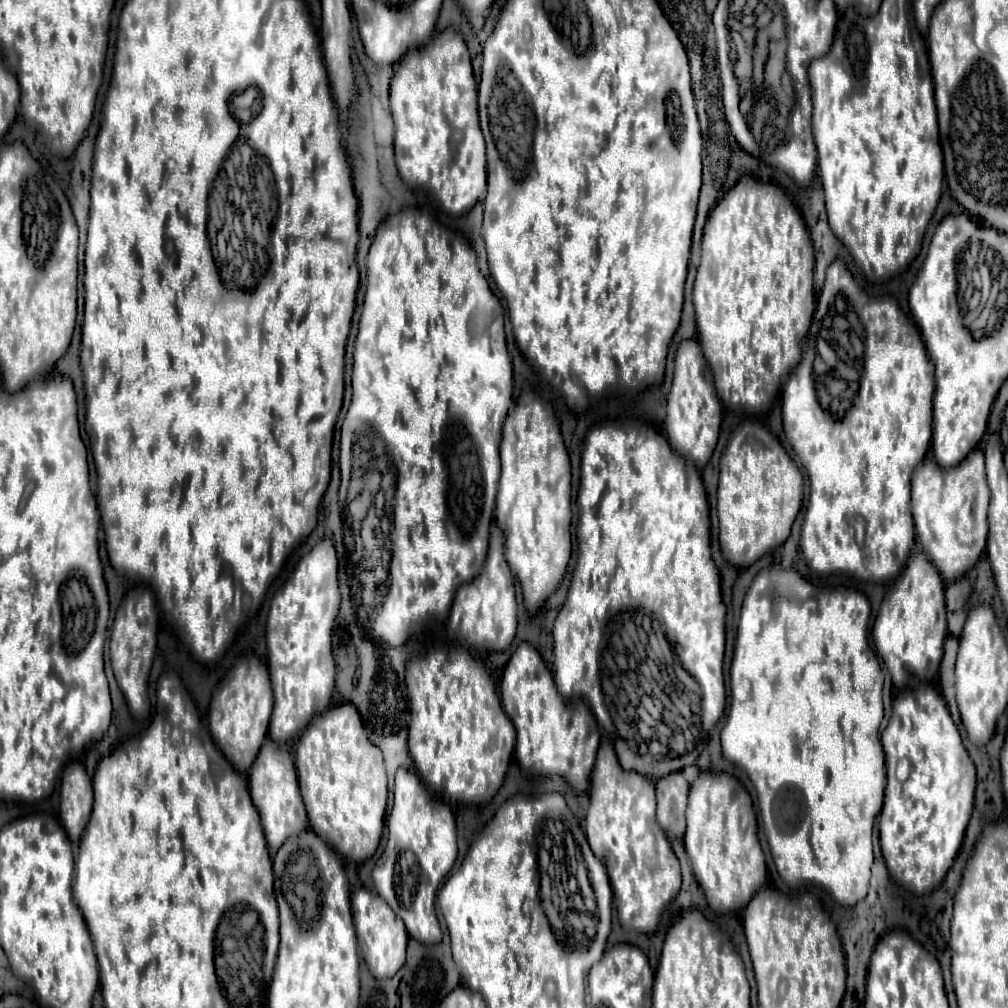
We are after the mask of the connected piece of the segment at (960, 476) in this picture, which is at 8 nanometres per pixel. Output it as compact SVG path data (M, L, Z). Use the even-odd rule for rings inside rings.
M980 447L972 449L960 465L950 467L950 469L936 465L934 457L930 455L916 467L912 475L912 515L914 515L914 525L918 531L918 543L924 545L922 549L926 551L928 559L936 563L944 579L958 579L982 555L986 547L986 537L988 537L986 511L988 511L988 485L986 485L986 475L984 475L984 453Z

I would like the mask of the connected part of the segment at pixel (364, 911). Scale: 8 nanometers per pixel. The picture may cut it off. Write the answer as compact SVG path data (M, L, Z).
M366 887L352 891L352 915L354 915L358 947L362 951L362 957L370 973L376 979L394 977L394 973L404 965L406 959L408 933L402 919L392 911L392 907L388 907L388 903L384 903L384 899L380 899L376 891L370 891Z

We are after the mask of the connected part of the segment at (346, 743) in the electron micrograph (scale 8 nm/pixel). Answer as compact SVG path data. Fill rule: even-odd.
M352 703L314 715L296 743L296 771L310 827L342 857L360 863L378 849L386 813L386 769L382 751L366 737L360 713Z

